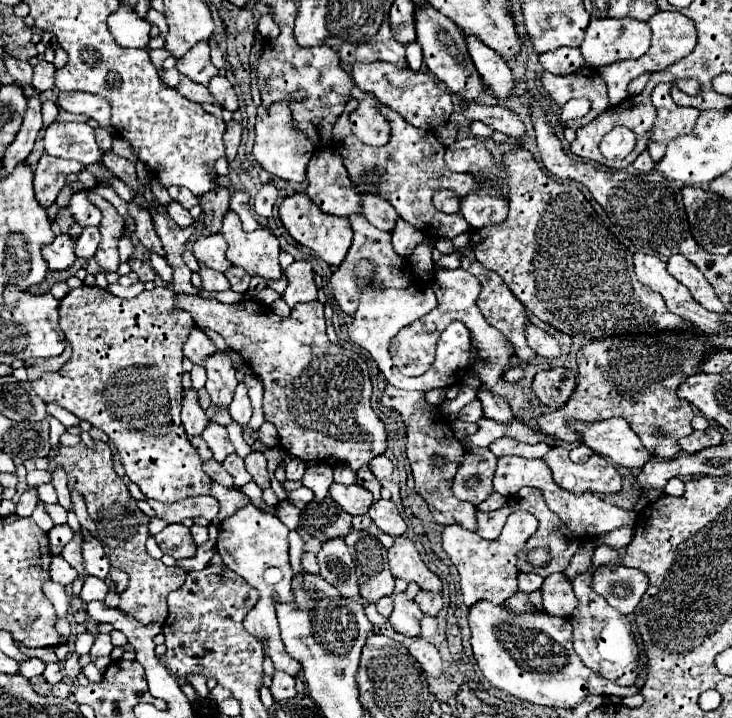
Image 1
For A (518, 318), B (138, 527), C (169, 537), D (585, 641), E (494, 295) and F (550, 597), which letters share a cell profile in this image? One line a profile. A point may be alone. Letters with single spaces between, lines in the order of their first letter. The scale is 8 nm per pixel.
A E
B
C
D
F

